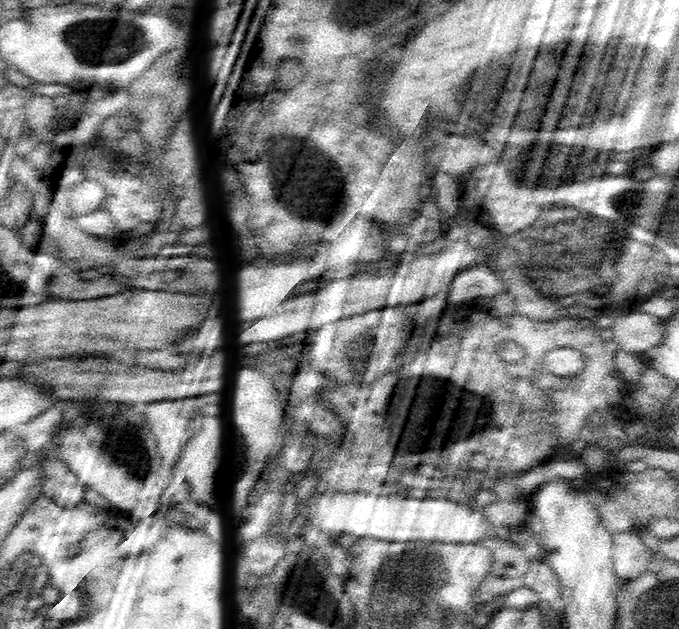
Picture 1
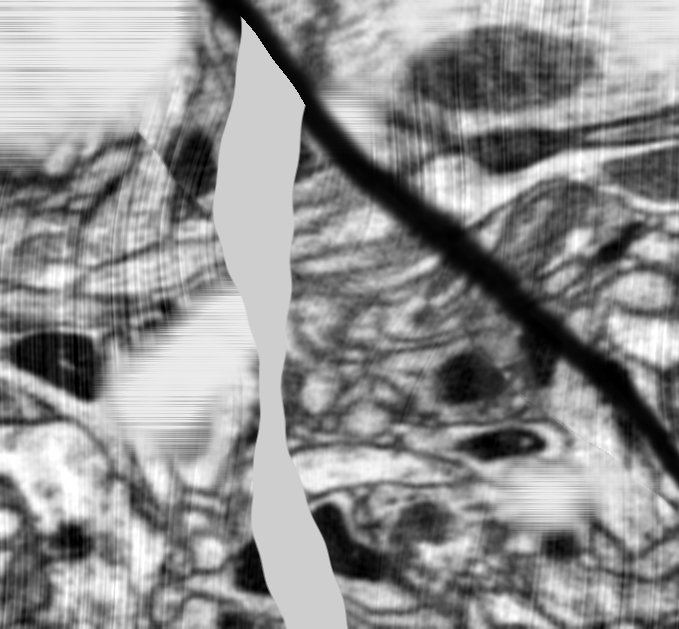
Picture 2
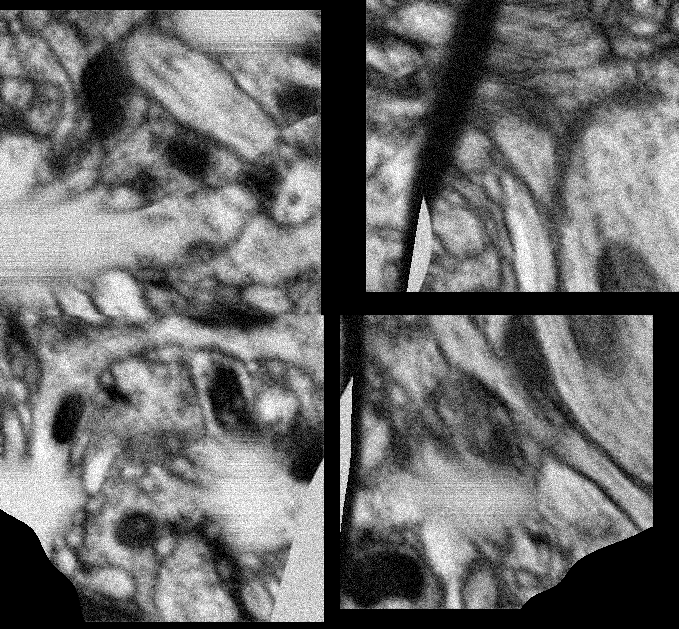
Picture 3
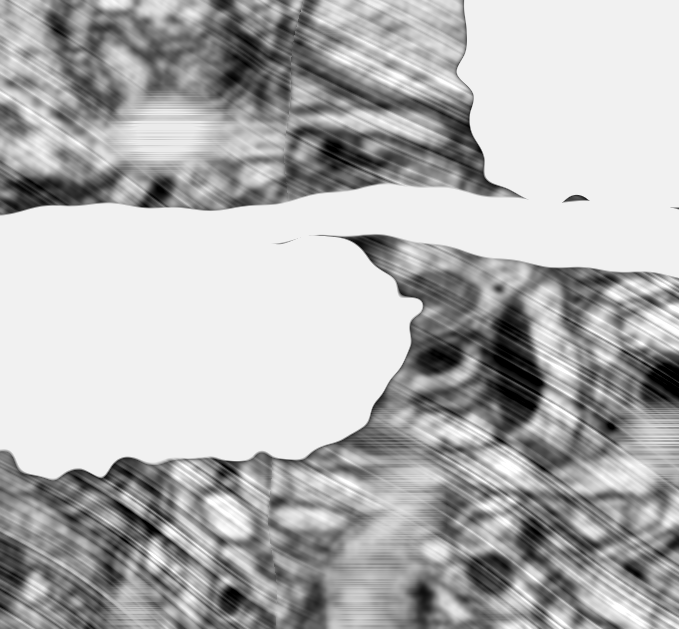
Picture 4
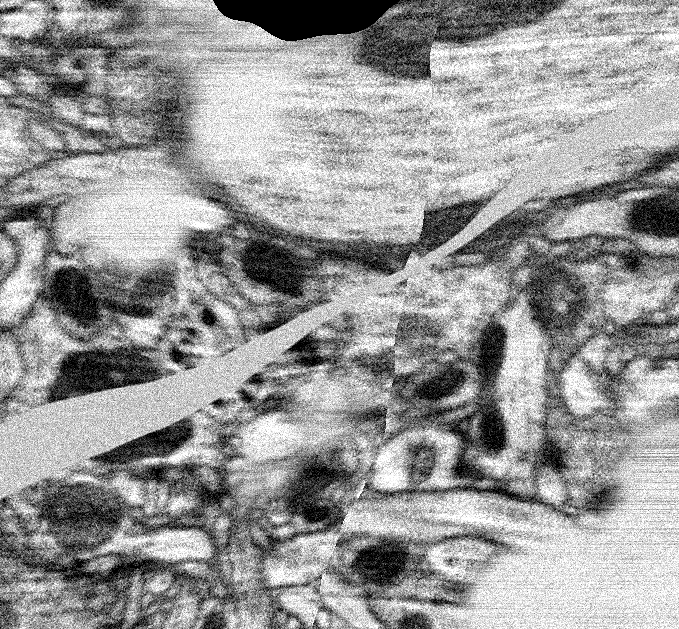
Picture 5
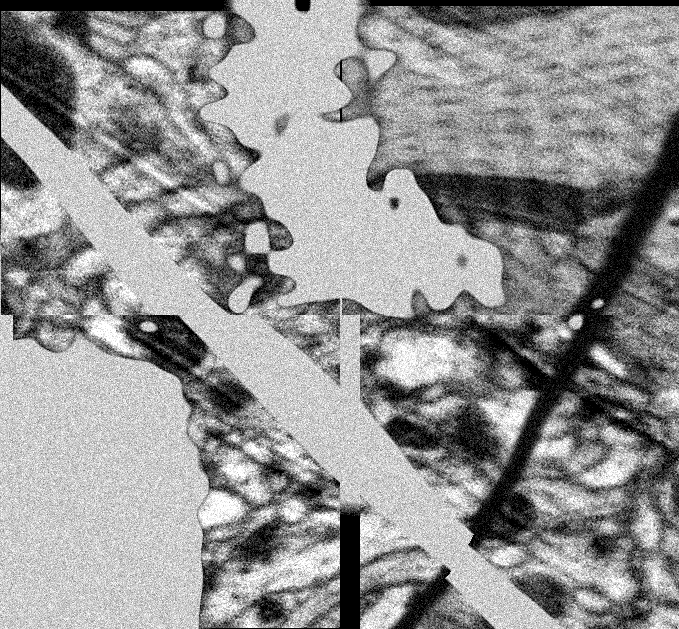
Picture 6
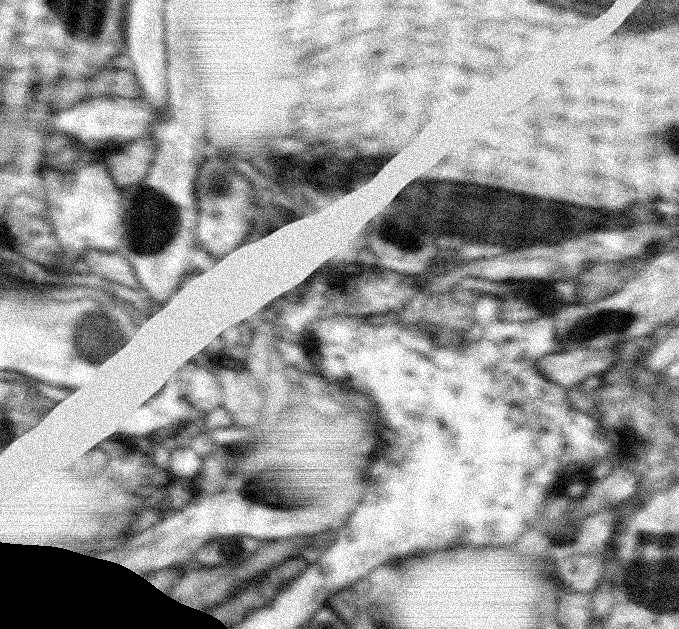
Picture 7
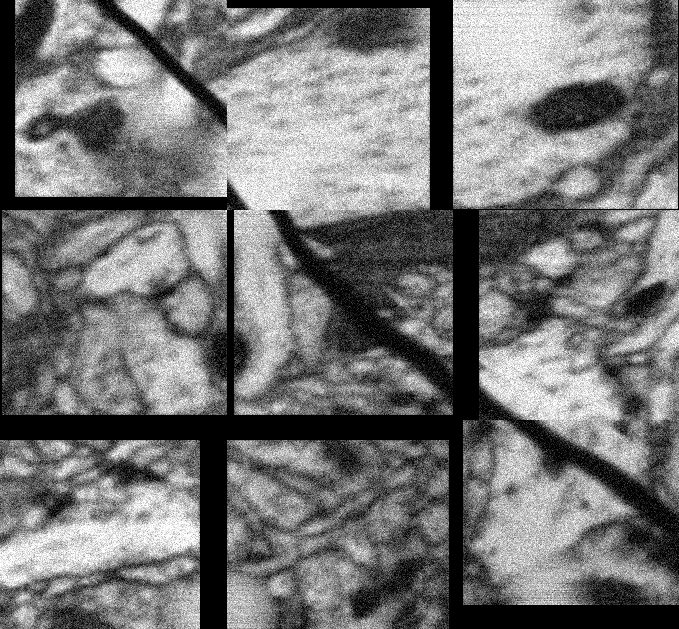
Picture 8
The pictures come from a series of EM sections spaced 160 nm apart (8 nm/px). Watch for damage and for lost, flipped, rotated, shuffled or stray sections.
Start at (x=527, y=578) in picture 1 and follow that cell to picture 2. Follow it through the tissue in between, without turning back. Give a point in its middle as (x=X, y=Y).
(x=663, y=560)

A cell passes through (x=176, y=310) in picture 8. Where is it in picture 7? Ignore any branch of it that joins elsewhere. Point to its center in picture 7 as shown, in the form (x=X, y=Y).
(x=129, y=165)

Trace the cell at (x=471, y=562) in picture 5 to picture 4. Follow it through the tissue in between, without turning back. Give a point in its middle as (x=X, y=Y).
(x=496, y=504)

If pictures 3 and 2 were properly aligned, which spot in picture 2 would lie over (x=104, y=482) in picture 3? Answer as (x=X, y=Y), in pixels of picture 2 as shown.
(x=480, y=561)

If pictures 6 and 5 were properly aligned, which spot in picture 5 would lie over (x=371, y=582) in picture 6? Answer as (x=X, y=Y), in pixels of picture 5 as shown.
(x=275, y=608)

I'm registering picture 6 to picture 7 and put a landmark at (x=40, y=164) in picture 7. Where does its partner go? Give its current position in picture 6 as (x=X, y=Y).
(x=41, y=321)

